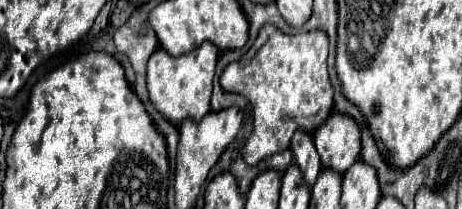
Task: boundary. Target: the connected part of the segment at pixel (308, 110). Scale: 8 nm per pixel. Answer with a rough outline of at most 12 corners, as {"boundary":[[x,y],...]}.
{"boundary":[[264,25],[220,85],[244,95],[248,165],[332,113],[328,35]]}

